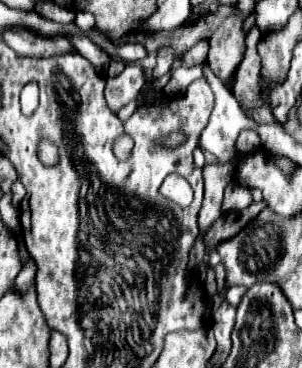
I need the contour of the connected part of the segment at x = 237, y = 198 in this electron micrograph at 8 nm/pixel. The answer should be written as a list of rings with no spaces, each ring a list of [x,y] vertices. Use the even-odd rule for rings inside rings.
[[[231,183],[231,185],[225,189],[223,211],[245,209],[249,203],[253,203],[253,197],[251,197],[251,191],[249,191],[249,189],[241,189],[237,183]]]

